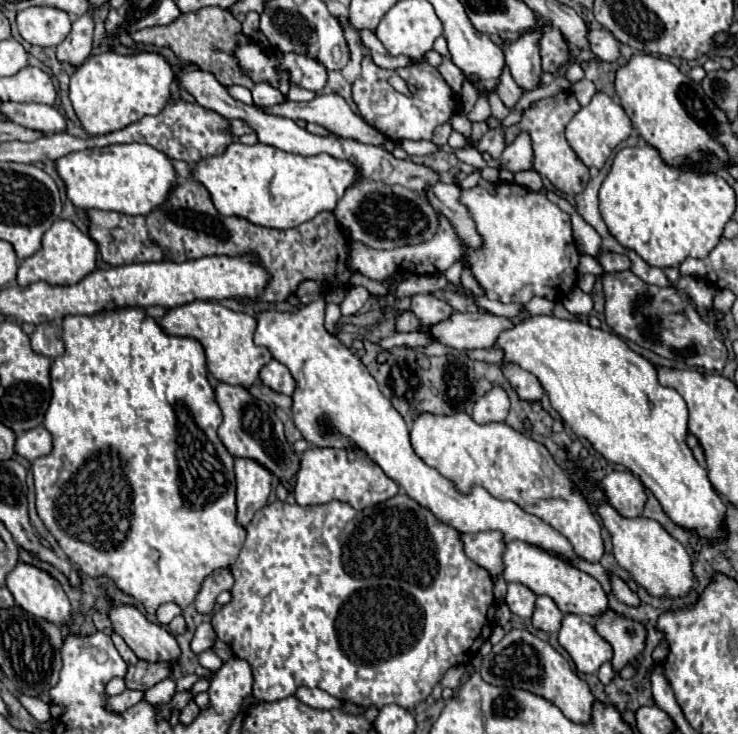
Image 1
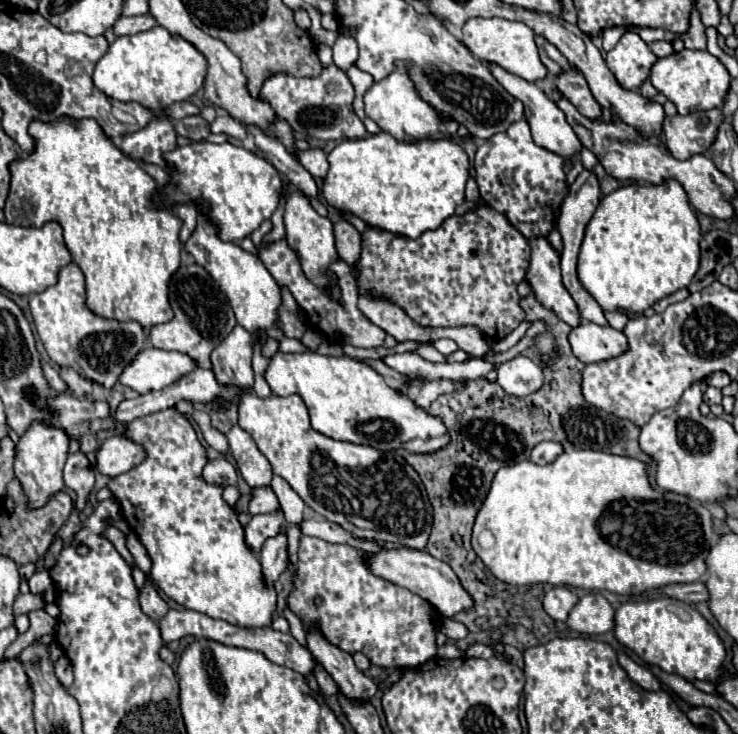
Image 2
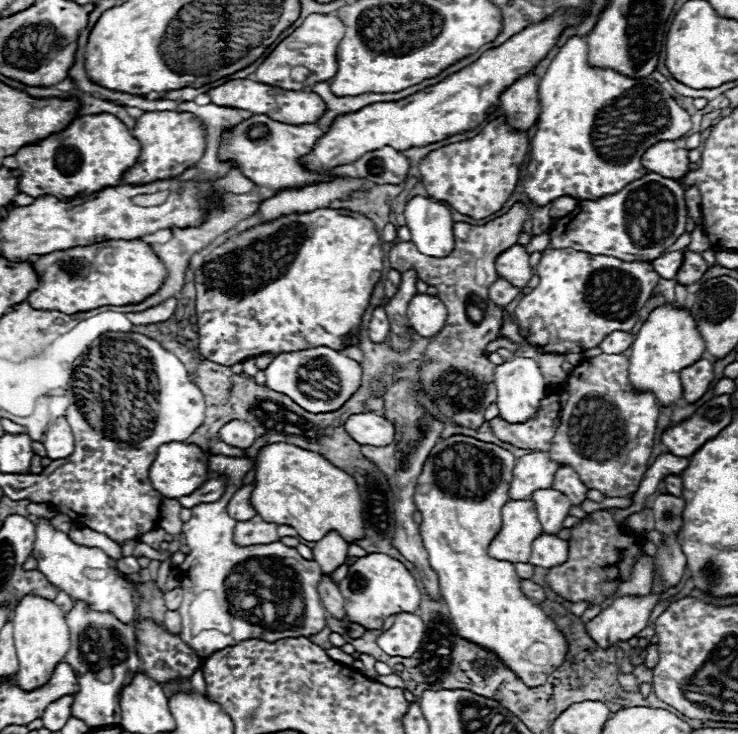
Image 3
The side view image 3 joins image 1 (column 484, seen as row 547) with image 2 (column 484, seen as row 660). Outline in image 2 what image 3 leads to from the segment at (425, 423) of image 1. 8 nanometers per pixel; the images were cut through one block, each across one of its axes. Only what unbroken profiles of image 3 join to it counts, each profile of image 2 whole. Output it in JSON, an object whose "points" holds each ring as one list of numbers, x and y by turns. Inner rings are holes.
{"points":[[572,450,560,454,552,464,538,466,530,460,518,462,514,466,502,466,496,472,496,478,492,482,492,488,476,516,474,532,472,532,472,548,474,552,482,558,482,562,492,570,492,574,506,582,506,584,540,584,540,582,550,582,550,584,564,584,564,586,574,586,582,590,608,590,614,594,640,594,652,588,662,588,668,584,680,584,680,582,696,582,706,574,706,556,710,548,716,544,716,532,712,526,712,514,698,502,682,494,674,492,660,492,654,490,648,482,648,470,646,464,628,456,614,456,598,450]]}

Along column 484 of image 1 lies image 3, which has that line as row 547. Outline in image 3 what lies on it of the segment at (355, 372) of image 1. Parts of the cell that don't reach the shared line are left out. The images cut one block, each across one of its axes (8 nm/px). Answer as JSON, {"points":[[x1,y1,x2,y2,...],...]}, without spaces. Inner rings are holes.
{"points":[[510,500,502,508,502,530,492,540,488,554,496,560,528,562,532,542,542,534,542,524,532,500]]}

